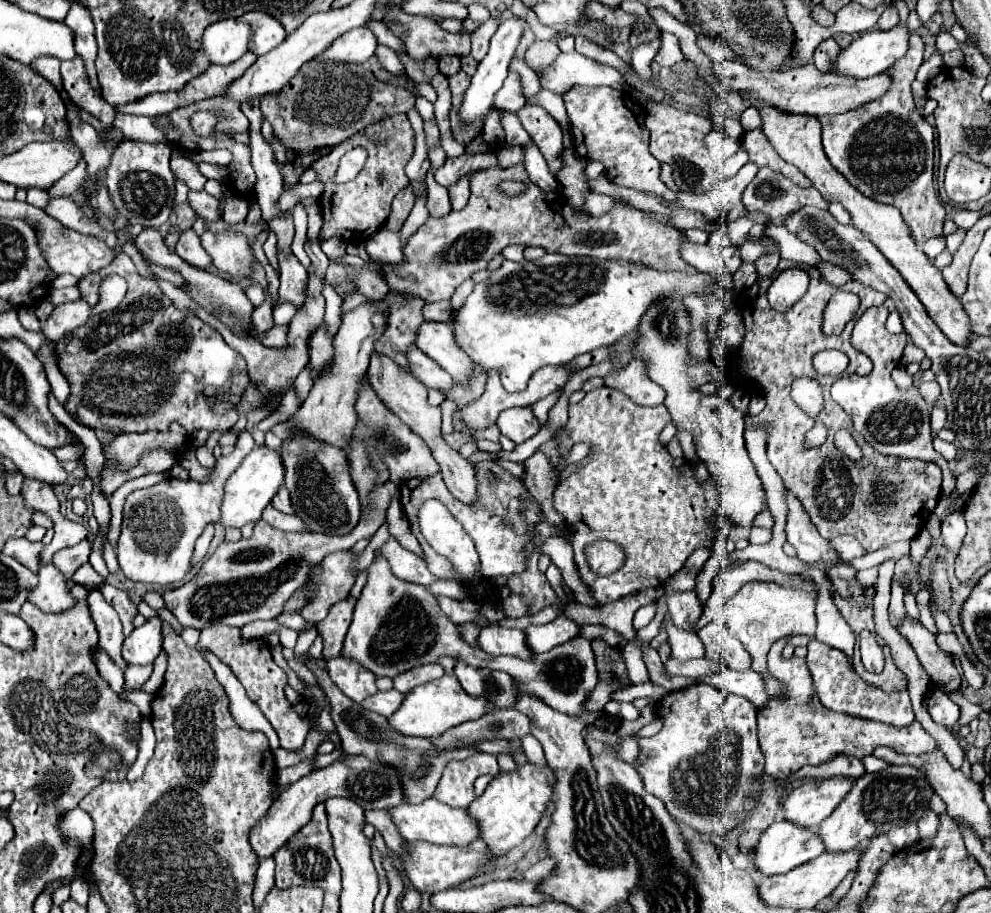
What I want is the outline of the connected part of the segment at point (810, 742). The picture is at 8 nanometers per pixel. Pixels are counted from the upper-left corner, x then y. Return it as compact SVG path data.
M784 639L776 641L770 649L770 675L784 683L784 695L770 697L768 703L758 711L758 741L765 758L764 771L768 775L784 780L794 775L804 765L820 765L836 755L854 755L862 759L876 747L886 745L896 753L928 753L936 749L936 741L924 731L918 719L908 727L888 727L874 719L864 719L848 713L836 713L826 709L812 687L812 675L806 659L782 659Z

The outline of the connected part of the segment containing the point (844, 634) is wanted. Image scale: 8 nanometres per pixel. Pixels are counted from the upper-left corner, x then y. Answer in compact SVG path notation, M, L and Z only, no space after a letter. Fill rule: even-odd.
M806 569L802 571L802 575L810 577L812 581L816 581L820 585L820 593L818 593L818 605L816 605L816 617L818 617L818 629L816 629L816 639L842 649L848 657L852 657L852 649L854 649L854 633L848 627L848 623L844 621L844 617L840 617L840 611L834 605L834 597L832 597L832 583L826 579L824 571L820 569Z

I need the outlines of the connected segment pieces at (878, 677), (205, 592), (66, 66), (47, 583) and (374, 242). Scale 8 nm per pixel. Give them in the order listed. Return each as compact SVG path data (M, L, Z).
M880 641L882 647L886 649L886 665L884 665L884 671L882 673L868 673L866 667L862 665L862 659L860 659L860 649L858 649L858 643L856 643L856 649L854 649L854 657L852 657L852 663L854 663L854 669L856 673L860 673L868 683L872 685L878 685L886 691L894 691L894 689L904 689L906 687L906 677L902 671L896 669L896 665L892 663L892 657L890 657L890 651L886 647L884 641Z
M382 483L372 489L366 513L360 523L348 535L320 535L320 533L284 533L270 527L266 521L258 521L250 539L236 543L222 541L214 555L210 555L200 573L178 589L164 591L164 603L180 621L182 627L204 629L214 623L242 627L256 619L274 619L280 615L288 597L300 587L310 571L310 563L320 563L324 555L332 551L346 551L360 539L372 537L384 523L386 509L392 497L398 493L396 483Z
M76 55L76 59L62 61L62 81L66 93L70 95L70 101L102 119L102 97L92 91L80 55Z
M44 565L38 571L38 585L28 593L28 603L46 613L58 613L70 609L74 599L66 589L66 579L52 565Z
M382 227L376 235L372 235L372 239L368 239L366 243L366 251L372 259L380 259L380 261L388 261L388 263L402 263L402 249L400 249L400 235L386 231L386 227Z

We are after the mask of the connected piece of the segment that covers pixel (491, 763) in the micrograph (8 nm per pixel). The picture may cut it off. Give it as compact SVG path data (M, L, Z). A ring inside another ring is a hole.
M474 753L464 761L446 765L444 775L434 791L434 799L450 807L468 807L474 801L474 781L478 775L496 775L500 771L494 755Z

